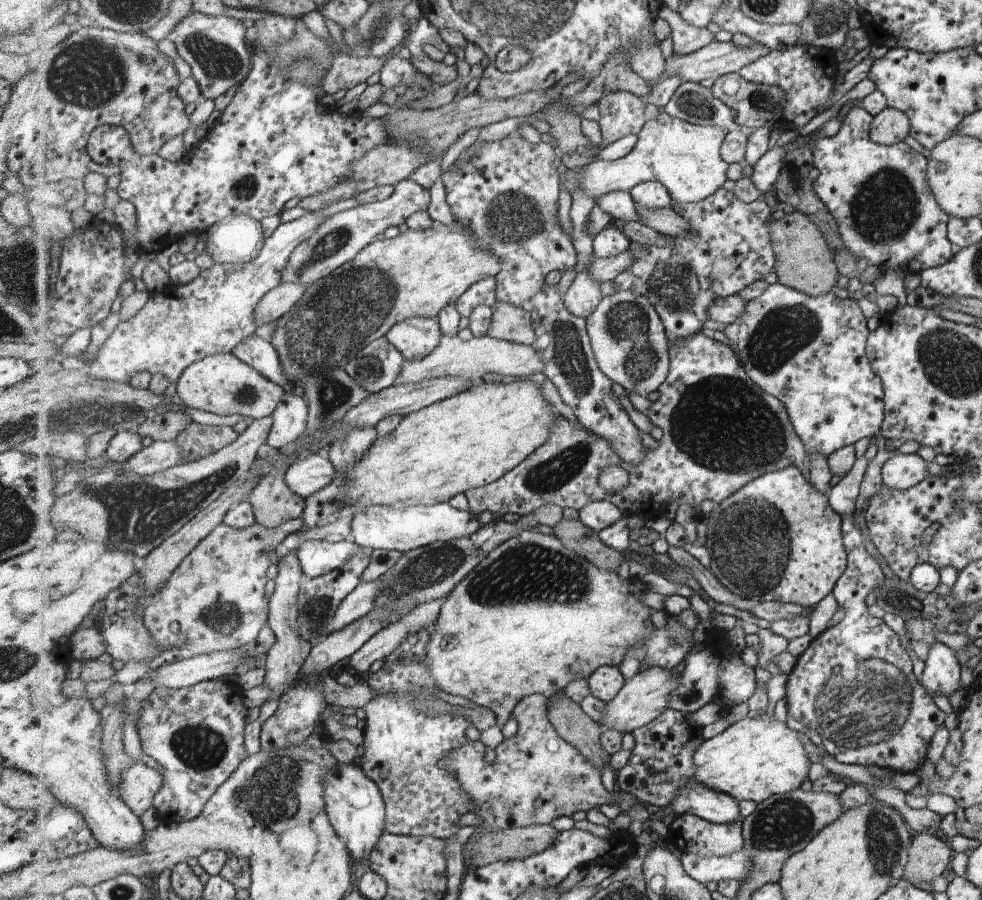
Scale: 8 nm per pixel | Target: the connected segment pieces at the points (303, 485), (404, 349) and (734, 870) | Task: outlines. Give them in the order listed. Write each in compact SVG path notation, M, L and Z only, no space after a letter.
M313 455L292 466L284 475L289 488L305 499L333 482L336 471L337 466L329 458Z
M409 318L397 324L386 335L407 360L421 360L429 356L443 339L440 321L437 318Z
M743 851L731 856L699 856L678 852L685 870L691 878L707 884L707 882L720 883L722 880L743 880L753 870L753 860Z

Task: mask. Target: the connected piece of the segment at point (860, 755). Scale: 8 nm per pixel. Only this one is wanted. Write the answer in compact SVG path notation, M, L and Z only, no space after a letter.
M853 513L842 521L844 545L848 552L848 570L837 581L832 592L837 606L845 610L844 618L825 631L814 633L809 648L798 657L795 670L788 675L787 708L791 718L815 730L824 741L827 752L850 765L878 766L897 773L913 773L925 762L929 740L943 722L943 712L931 702L923 686L911 678L911 658L897 642L897 636L871 616L869 605L873 590L884 576L879 562L865 548L865 540L853 523Z

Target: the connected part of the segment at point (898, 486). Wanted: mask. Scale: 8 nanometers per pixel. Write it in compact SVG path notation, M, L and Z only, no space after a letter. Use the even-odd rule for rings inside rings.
M916 453L895 454L881 466L882 484L895 490L910 489L926 476L927 462Z

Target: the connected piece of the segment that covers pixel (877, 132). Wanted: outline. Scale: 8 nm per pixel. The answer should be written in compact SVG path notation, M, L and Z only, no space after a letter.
M886 106L872 122L870 138L873 142L885 146L903 141L909 132L909 120L903 112Z

